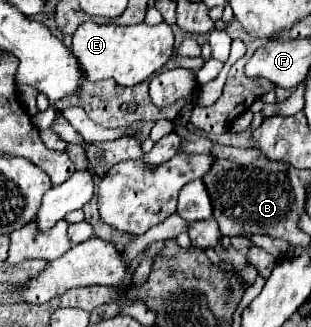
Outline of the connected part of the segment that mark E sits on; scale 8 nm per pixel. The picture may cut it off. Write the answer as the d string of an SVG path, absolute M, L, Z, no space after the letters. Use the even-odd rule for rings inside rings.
M85 21L73 33L71 53L77 57L79 67L83 71L83 79L97 83L103 79L115 79L119 85L133 87L145 79L149 79L155 71L159 71L173 53L173 33L167 23L159 25L97 25L93 21Z

